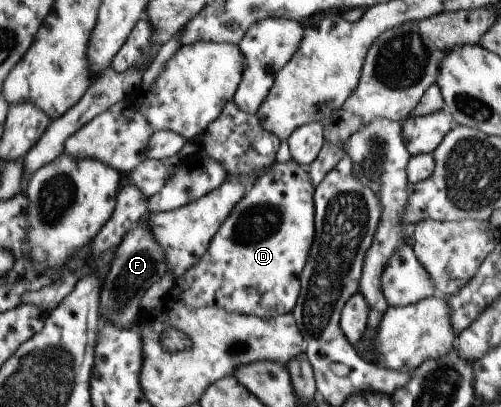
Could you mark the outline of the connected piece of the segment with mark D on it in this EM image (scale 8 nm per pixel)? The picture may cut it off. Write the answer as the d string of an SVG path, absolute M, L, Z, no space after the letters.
M293 159L280 163L273 162L271 167L261 172L249 185L246 193L231 209L231 213L211 238L207 251L201 255L197 265L187 269L181 277L174 278L173 285L179 285L181 289L177 300L191 309L215 306L228 312L262 318L291 314L299 295L299 276L305 267L307 252L313 243L315 233L313 192L314 186L309 179L307 167L297 165Z

